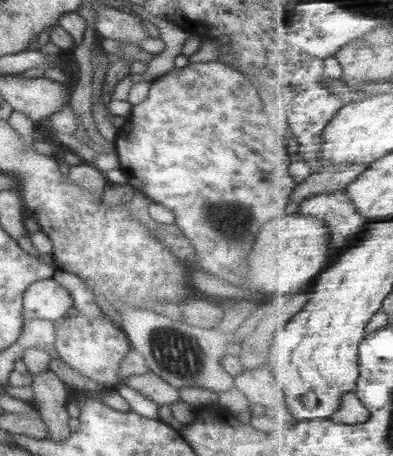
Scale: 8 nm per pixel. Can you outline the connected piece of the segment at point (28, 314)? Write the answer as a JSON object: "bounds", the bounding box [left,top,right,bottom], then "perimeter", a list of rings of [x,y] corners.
{"bounds":[23,278,75,325],"perimeter":[[[52,278],[39,280],[31,285],[23,296],[23,318],[25,325],[30,320],[41,318],[57,321],[67,314],[75,302],[69,291]]]}

